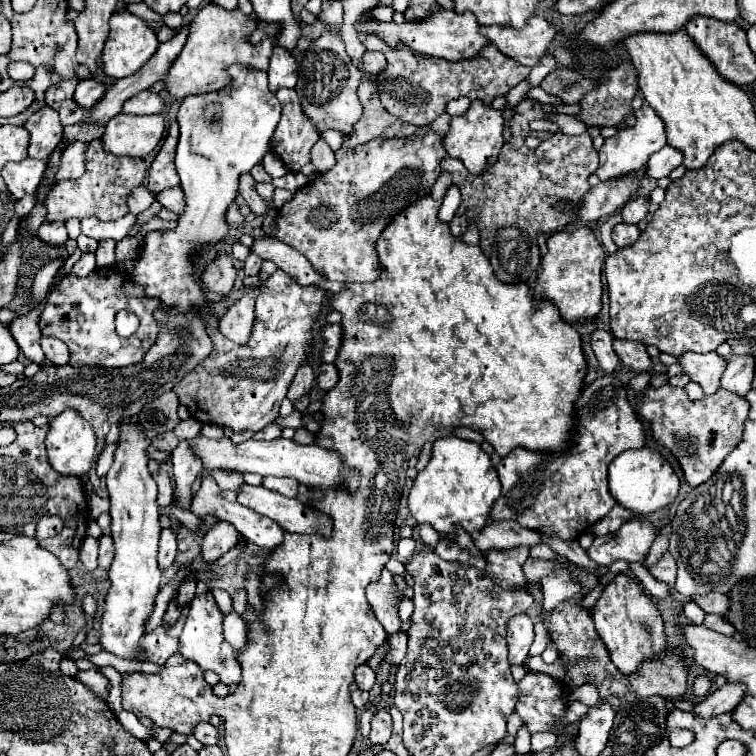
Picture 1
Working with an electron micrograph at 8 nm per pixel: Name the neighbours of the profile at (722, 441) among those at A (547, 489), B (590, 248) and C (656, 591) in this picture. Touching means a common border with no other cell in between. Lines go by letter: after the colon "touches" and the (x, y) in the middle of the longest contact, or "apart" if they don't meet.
A: touches (636, 412)
B: apart
C: apart

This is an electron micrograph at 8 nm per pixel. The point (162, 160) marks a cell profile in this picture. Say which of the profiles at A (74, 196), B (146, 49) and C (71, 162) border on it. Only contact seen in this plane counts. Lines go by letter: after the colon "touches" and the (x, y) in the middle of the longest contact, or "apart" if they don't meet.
A: touches (146, 175)
B: apart
C: apart

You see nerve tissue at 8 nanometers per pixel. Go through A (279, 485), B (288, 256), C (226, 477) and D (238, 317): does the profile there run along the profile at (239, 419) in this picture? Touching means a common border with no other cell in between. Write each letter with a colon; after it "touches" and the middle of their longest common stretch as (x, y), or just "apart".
A: apart
B: touches (294, 278)
C: apart
D: touches (251, 327)

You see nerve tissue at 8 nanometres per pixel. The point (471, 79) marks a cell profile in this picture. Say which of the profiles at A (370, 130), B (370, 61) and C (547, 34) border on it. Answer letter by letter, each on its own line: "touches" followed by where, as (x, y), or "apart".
A: touches (387, 109)
B: touches (384, 57)
C: touches (508, 56)

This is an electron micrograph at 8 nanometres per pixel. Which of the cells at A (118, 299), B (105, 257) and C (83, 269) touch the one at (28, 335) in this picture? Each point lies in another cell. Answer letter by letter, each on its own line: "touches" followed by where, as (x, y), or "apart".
A: touches (39, 321)
B: apart
C: apart

